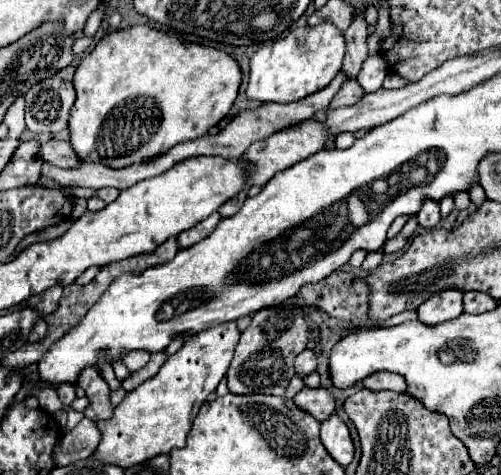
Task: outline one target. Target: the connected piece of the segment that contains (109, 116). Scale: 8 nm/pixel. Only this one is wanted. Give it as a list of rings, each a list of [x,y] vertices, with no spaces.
[[[129,26],[109,32],[75,70],[73,84],[77,100],[69,120],[71,146],[81,156],[81,162],[101,162],[109,168],[125,168],[135,162],[157,158],[169,148],[201,138],[209,128],[217,126],[229,114],[241,80],[243,72],[239,62],[217,48],[183,42],[173,34],[151,26]]]

